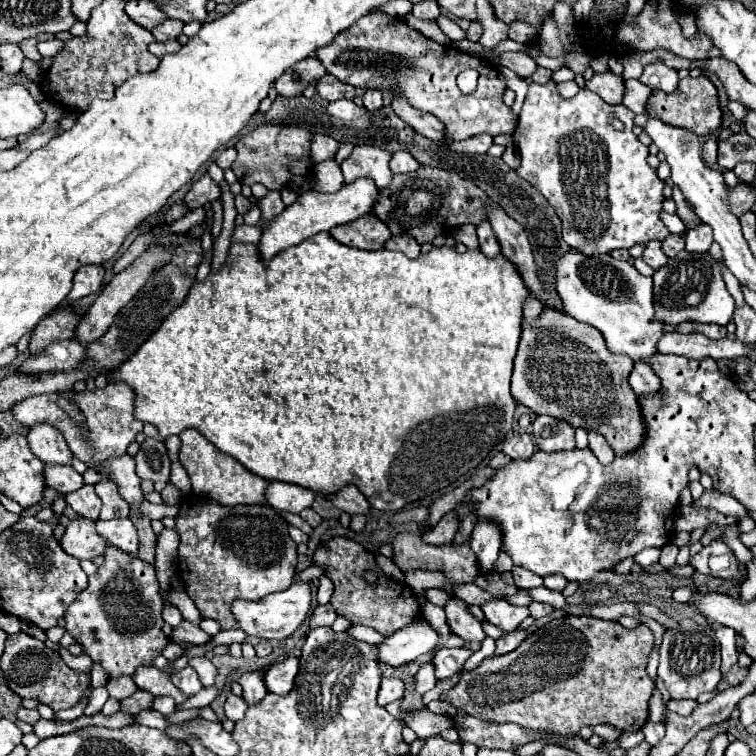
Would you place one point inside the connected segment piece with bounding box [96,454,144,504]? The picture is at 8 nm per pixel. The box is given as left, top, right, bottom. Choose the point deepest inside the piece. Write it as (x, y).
(122, 471)

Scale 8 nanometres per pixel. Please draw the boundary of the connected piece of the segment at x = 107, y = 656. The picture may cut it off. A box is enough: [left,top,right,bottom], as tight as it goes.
[66,546,170,678]

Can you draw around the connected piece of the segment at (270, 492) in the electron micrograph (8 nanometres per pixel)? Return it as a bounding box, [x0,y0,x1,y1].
[266,482,316,514]

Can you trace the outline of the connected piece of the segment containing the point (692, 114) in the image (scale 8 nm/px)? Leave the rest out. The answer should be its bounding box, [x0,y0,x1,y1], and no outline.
[646,76,722,136]

